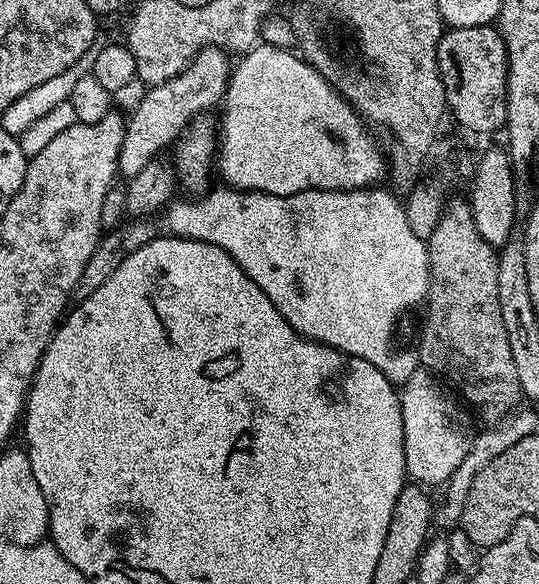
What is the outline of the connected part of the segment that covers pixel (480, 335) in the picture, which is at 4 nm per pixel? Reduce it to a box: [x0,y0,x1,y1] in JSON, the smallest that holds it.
[419,200,522,422]

